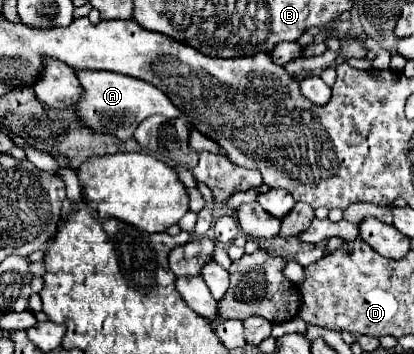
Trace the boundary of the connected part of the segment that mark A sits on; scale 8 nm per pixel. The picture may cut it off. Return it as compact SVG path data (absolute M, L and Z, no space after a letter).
M75 71L75 73L83 89L83 97L75 105L75 113L91 131L99 135L111 135L121 141L127 141L133 137L133 131L145 117L181 115L179 109L171 103L171 99L161 89L141 79L125 77L121 73L105 73L105 71Z

